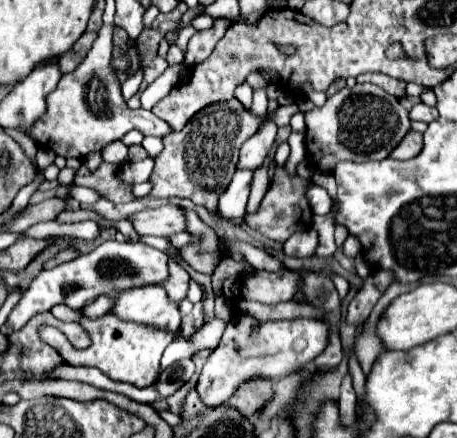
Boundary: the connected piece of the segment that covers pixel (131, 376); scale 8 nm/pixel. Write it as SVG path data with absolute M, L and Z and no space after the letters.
M59 304L59 306L55 306L51 310L51 314L55 318L63 320L63 322L79 322L89 332L89 336L93 340L89 350L75 350L69 344L69 340L63 338L63 334L59 330L49 328L49 326L41 328L41 338L45 342L49 342L51 346L55 346L59 356L63 356L63 360L67 364L73 364L73 366L95 366L105 376L109 376L111 380L129 382L129 384L133 384L137 388L145 388L145 386L155 382L163 350L175 338L175 334L167 332L167 330L159 330L159 328L151 328L151 326L145 326L145 324L119 320L113 312L107 312L105 316L99 316L99 318L87 318L87 316L83 316L81 310L73 310L73 308L67 308L67 306Z

